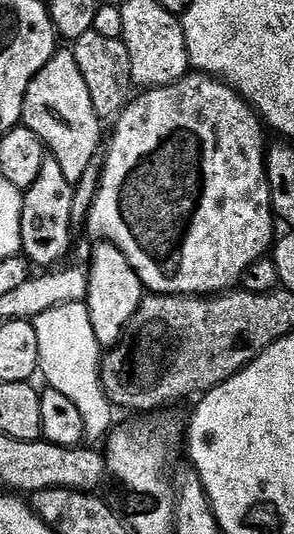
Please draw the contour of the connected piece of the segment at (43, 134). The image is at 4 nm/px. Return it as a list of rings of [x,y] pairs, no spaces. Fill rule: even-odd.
[[[61,48],[31,80],[21,105],[23,125],[31,128],[41,138],[46,151],[59,164],[65,179],[71,183],[82,182],[90,173],[89,165],[97,154],[101,142],[102,119],[97,117],[91,104],[83,74],[75,64],[72,49]]]

